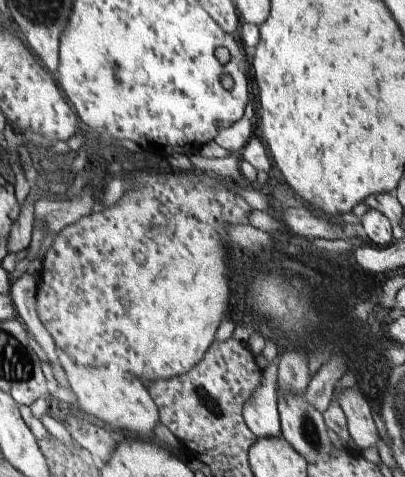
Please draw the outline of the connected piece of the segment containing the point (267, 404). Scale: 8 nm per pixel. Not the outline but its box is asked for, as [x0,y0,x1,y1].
[244,364,282,439]

